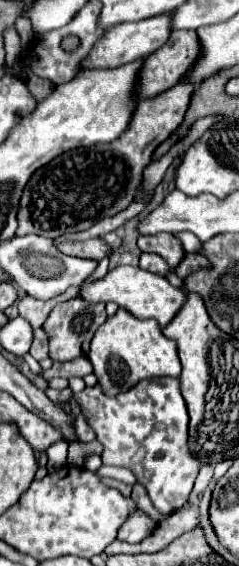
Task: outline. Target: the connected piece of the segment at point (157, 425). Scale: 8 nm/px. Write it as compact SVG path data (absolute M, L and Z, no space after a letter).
M179 377L143 379L143 383L131 387L131 391L115 397L103 395L97 383L75 393L73 401L103 445L101 459L105 465L119 465L133 471L137 483L147 489L159 513L171 513L185 505L199 473L199 461L187 449L189 415L179 391Z

